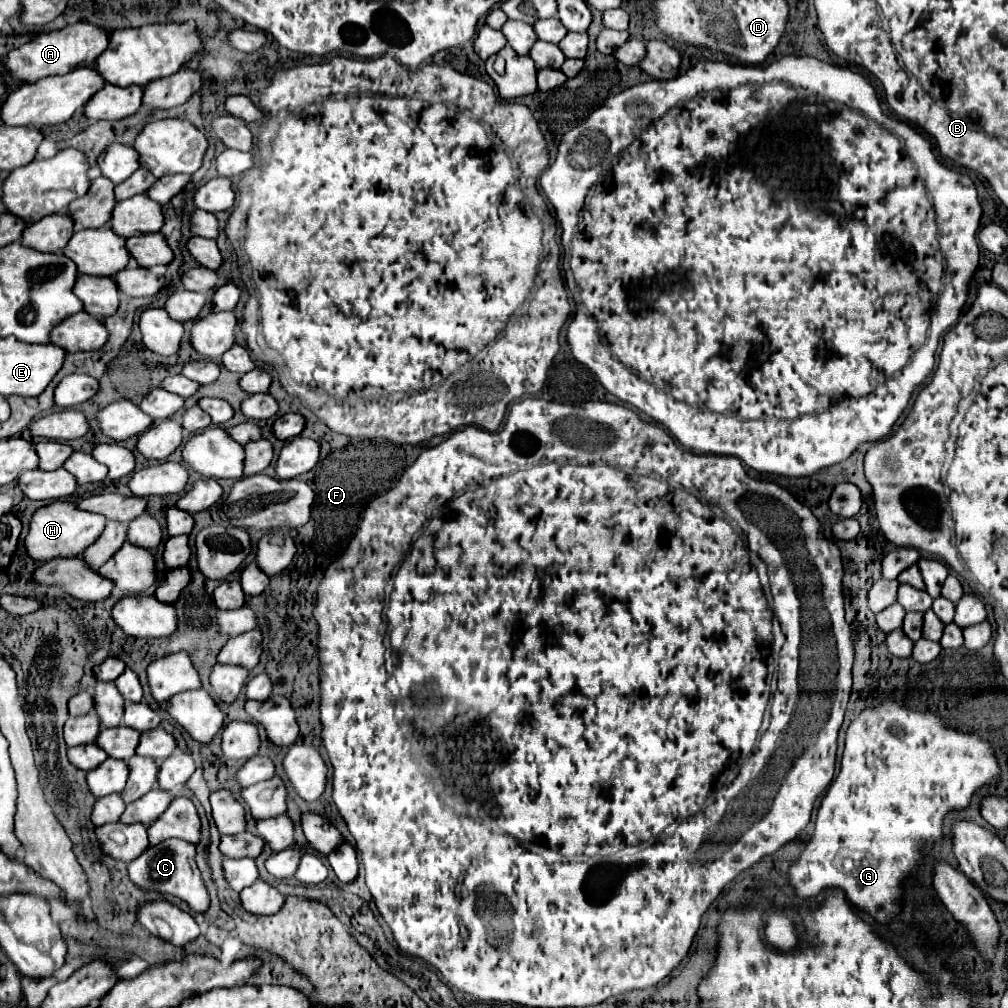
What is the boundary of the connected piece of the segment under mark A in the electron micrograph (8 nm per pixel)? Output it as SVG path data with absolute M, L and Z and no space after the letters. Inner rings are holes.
M76 23L76 25L66 25L64 29L58 31L36 35L32 41L20 45L18 49L12 49L2 59L2 63L6 71L12 75L12 79L18 79L20 83L34 83L42 77L64 75L78 67L92 67L92 63L106 49L106 45L108 45L108 35L100 27L90 23Z

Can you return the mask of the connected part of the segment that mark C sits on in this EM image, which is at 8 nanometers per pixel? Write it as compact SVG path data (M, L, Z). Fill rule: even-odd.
M180 839L162 841L160 845L146 849L136 861L128 863L128 877L142 891L174 895L174 897L186 901L192 911L204 913L210 905L210 897L200 879L200 871L196 867L194 855L196 855L196 847L192 843L186 843Z

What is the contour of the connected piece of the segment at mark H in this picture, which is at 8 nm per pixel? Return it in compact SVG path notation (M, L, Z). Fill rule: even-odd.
M52 503L52 505L38 509L32 515L30 531L26 535L24 547L26 547L26 553L34 561L52 561L58 557L76 557L84 551L84 547L88 547L100 535L104 525L106 525L104 517L78 511L72 503Z

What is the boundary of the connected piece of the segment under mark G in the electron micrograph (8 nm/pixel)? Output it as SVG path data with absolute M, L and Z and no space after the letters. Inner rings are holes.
M886 699L880 707L874 707L874 709L868 709L868 711L862 711L854 721L852 725L848 727L846 731L846 749L843 751L842 759L840 762L840 773L836 775L836 779L832 781L830 789L826 791L824 799L822 799L822 805L818 809L818 817L816 817L816 835L812 837L812 841L806 845L806 849L802 851L800 859L790 867L790 873L788 873L788 881L790 885L794 885L796 889L796 895L802 895L802 897L812 897L812 895L818 895L822 889L826 887L840 887L846 897L858 907L858 909L864 909L866 913L870 913L874 919L878 919L880 923L890 923L890 919L894 919L900 911L900 883L906 875L910 875L922 855L926 855L934 843L938 843L942 839L942 821L944 817L952 811L952 809L964 809L968 807L972 795L976 793L976 789L980 789L984 783L996 783L998 781L998 773L1000 773L1000 767L998 767L998 761L994 757L994 751L992 747L978 739L976 735L968 735L968 733L958 733L954 729L948 729L944 725L944 721L936 715L936 713L914 713L906 707L902 707L896 699Z

